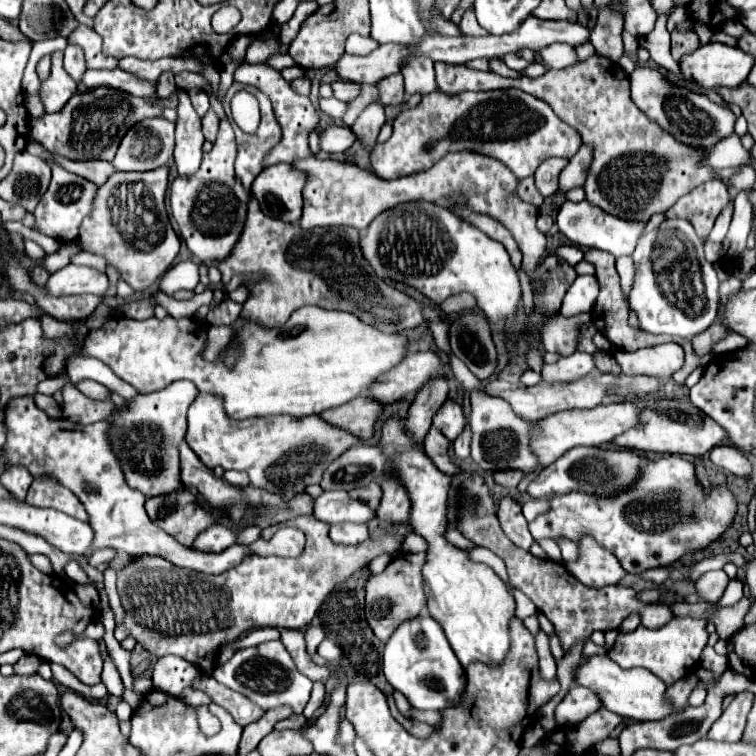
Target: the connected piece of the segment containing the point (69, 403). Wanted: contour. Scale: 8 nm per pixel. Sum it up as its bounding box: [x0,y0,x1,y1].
[59,371,115,425]

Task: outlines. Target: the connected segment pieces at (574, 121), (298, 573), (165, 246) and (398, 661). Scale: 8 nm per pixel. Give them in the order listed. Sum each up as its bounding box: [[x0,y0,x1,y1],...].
[[435,55,715,221],[115,515,403,669],[81,167,181,291],[383,615,465,709]]

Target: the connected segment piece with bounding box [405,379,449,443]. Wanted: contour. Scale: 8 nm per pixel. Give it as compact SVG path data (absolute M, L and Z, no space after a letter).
M431 379L431 383L427 387L421 387L419 395L415 395L407 413L405 427L411 435L415 435L415 439L419 439L419 443L423 443L423 437L431 427L431 419L437 413L437 409L445 403L447 395L449 395L447 379Z

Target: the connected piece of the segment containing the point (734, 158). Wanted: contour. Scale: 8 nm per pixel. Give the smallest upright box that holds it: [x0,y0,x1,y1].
[705,133,755,169]

